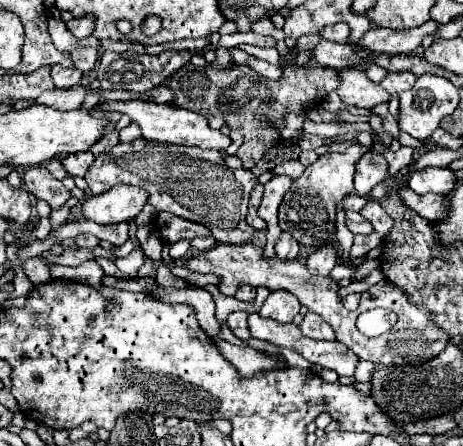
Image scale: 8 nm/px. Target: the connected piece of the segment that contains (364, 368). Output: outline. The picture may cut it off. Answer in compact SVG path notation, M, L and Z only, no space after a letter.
M360 360L355 371L355 378L360 382L369 382L375 365L372 362Z

